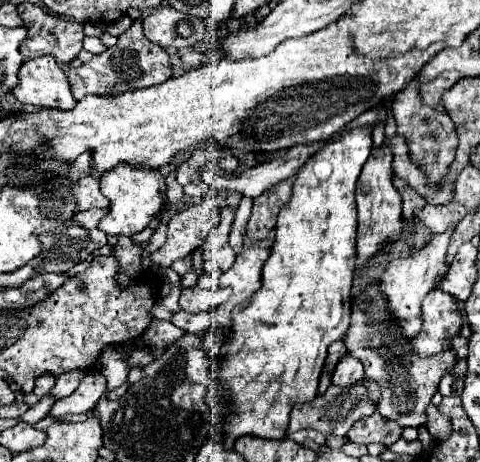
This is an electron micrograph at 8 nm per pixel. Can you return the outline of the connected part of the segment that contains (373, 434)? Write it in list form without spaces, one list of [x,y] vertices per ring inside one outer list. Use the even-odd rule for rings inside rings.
[[[378,411],[370,417],[358,419],[352,429],[348,431],[348,439],[354,443],[384,443],[384,445],[392,445],[394,441],[400,439],[402,427],[396,425],[394,421],[388,421],[386,417],[382,417]]]

